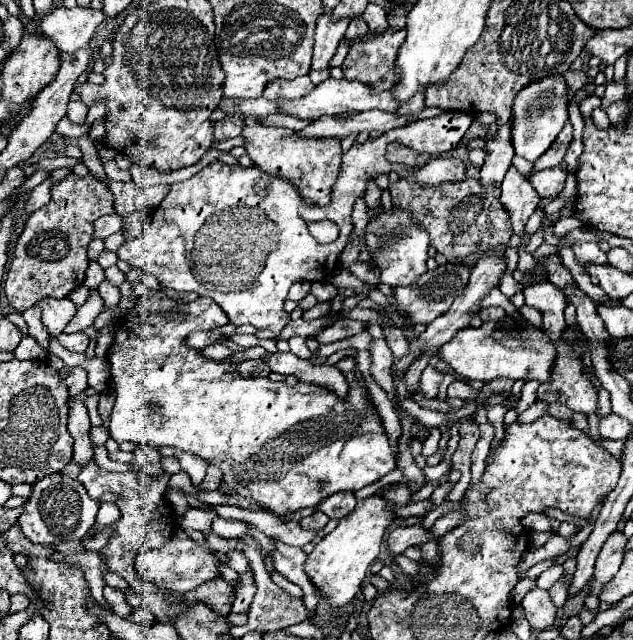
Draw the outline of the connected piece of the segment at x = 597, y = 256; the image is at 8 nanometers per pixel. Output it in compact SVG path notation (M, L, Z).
M576 243L572 251L576 255L576 261L582 267L586 267L590 263L594 263L594 265L606 265L608 263L608 257L604 251L600 251L598 243Z

